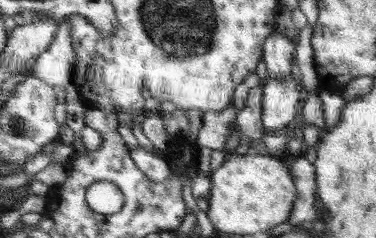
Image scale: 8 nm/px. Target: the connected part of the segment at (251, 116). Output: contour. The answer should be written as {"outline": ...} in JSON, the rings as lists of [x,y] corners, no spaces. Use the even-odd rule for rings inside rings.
{"outline":[[[258,86],[249,91],[245,107],[238,111],[235,122],[238,123],[239,135],[242,137],[242,151],[249,151],[250,141],[263,141],[262,99],[264,89]]]}

